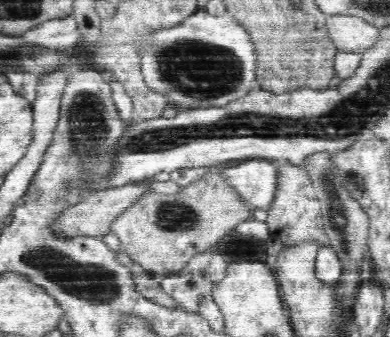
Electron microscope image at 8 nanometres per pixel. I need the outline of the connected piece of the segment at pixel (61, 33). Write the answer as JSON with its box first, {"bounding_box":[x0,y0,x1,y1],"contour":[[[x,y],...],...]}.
{"bounding_box":[21,17,81,51],"contour":[[[71,17],[53,20],[51,23],[43,23],[35,29],[29,29],[27,33],[21,35],[23,43],[43,47],[49,51],[63,51],[67,47],[79,45],[77,41],[81,39],[81,33],[77,31],[76,21]]]}

